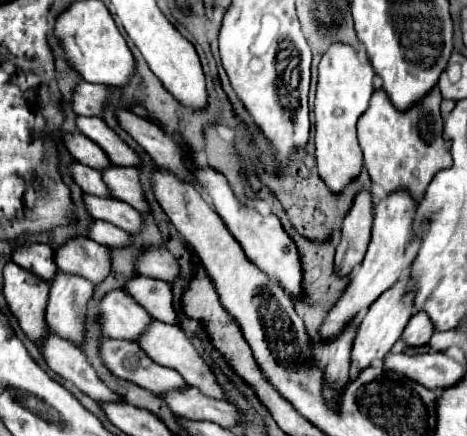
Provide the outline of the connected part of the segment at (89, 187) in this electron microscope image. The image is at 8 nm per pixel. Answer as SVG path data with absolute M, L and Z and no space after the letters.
M74 164L72 166L72 178L86 194L110 198L110 188L106 186L106 182L102 180L102 174L98 170L88 168L84 164Z

